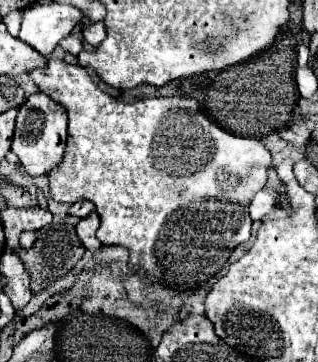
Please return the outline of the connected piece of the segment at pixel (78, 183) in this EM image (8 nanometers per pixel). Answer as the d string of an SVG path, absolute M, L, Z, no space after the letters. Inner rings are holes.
M54 56L48 58L46 68L36 68L28 72L28 76L68 112L66 154L62 164L48 174L52 198L66 204L84 198L90 200L102 222L96 238L106 246L128 248L128 268L132 274L144 272L146 288L152 284L164 284L176 292L198 288L218 274L236 246L248 242L252 226L248 204L252 196L264 188L268 178L266 170L270 166L270 152L262 140L228 134L200 112L194 98L144 98L124 104L102 92L92 82L86 68L68 66Z

